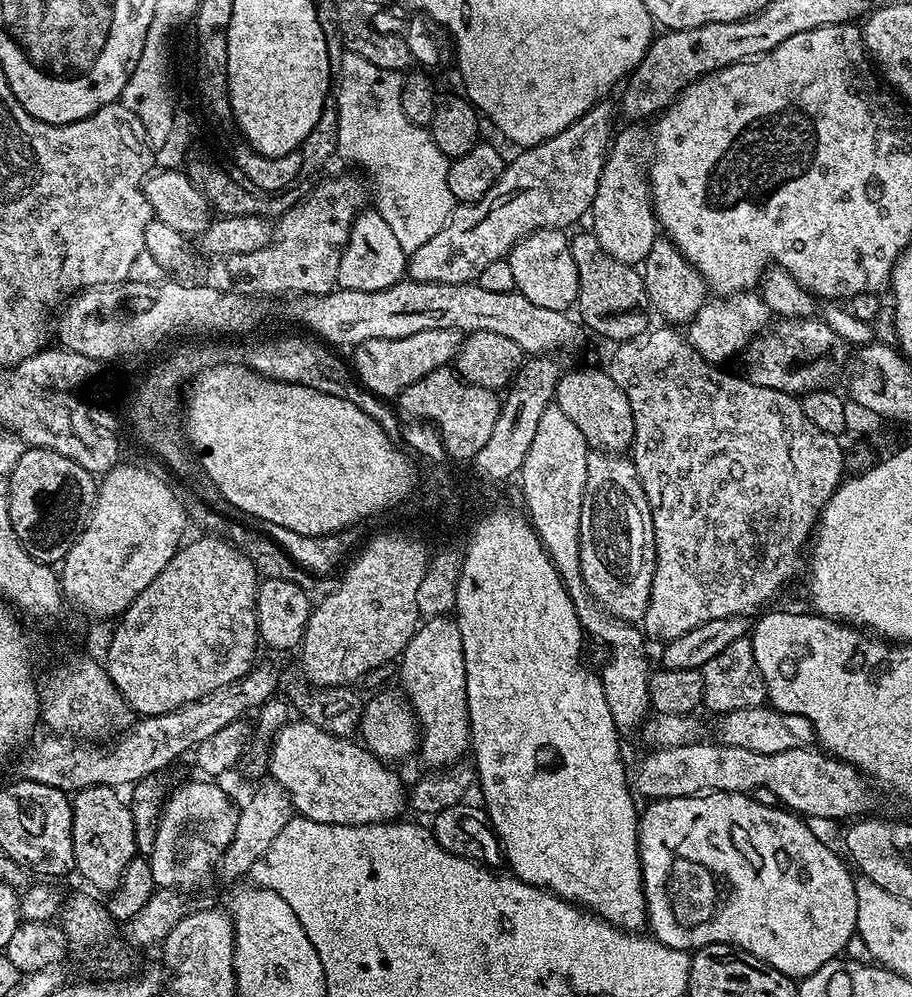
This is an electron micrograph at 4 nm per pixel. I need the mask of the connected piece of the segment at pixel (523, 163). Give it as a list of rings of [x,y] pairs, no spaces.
[[[601,102],[582,114],[582,118],[566,126],[566,130],[554,134],[554,138],[517,151],[517,156],[505,163],[504,173],[498,178],[498,182],[494,182],[494,186],[490,186],[482,199],[475,200],[472,204],[460,204],[444,228],[438,230],[434,238],[430,238],[430,242],[422,242],[418,250],[410,253],[406,260],[407,279],[439,284],[471,284],[479,281],[482,270],[485,266],[490,266],[490,262],[505,259],[523,236],[529,236],[543,228],[568,230],[571,224],[578,223],[583,216],[585,219],[594,202],[604,157],[607,156],[613,139],[612,108],[608,102]]]

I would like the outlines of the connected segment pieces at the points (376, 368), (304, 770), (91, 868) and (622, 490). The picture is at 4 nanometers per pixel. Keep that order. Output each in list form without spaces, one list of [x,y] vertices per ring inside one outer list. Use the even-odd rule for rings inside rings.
[[[451,328],[422,330],[418,334],[410,334],[406,338],[394,338],[393,340],[386,338],[366,340],[355,345],[354,372],[361,385],[373,392],[375,396],[396,398],[399,397],[402,389],[418,382],[426,374],[451,365],[455,361],[461,343],[461,333]]]
[[[303,718],[293,719],[285,724],[272,738],[268,753],[267,771],[275,783],[284,788],[293,809],[299,815],[323,824],[382,824],[392,822],[403,808],[406,808],[406,784],[400,781],[395,767],[378,759],[364,747],[363,743],[352,738],[335,736]]]
[[[89,784],[71,797],[75,871],[103,894],[110,894],[116,889],[122,870],[126,870],[126,862],[138,855],[131,810],[120,794],[105,784]]]
[[[589,451],[580,519],[580,565],[590,594],[614,618],[643,621],[655,564],[651,510],[633,461],[624,454]]]

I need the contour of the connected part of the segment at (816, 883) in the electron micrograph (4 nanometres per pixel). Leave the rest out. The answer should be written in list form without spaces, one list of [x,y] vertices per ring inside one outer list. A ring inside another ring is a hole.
[[[706,792],[686,798],[654,800],[647,807],[645,812],[643,809],[639,813],[640,833],[636,840],[640,843],[640,873],[644,879],[644,898],[648,903],[646,924],[649,929],[652,927],[651,935],[658,942],[683,952],[704,948],[708,944],[732,944],[744,952],[754,954],[754,958],[774,966],[774,970],[782,970],[782,974],[803,978],[826,966],[826,962],[837,959],[843,953],[850,936],[857,933],[853,873],[841,857],[836,856],[814,838],[814,834],[797,813],[783,806],[762,806],[762,802],[754,802],[751,795],[742,792]]]

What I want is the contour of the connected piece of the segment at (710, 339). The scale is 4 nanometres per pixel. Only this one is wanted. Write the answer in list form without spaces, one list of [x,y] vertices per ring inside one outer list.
[[[756,290],[738,292],[735,296],[709,299],[686,325],[686,339],[709,364],[724,366],[731,356],[739,357],[753,336],[760,335],[770,320],[770,311]]]

